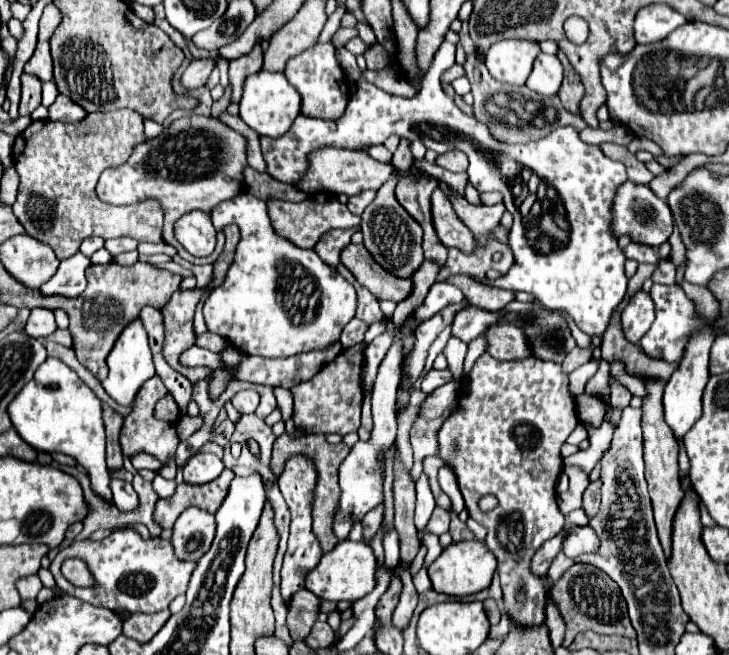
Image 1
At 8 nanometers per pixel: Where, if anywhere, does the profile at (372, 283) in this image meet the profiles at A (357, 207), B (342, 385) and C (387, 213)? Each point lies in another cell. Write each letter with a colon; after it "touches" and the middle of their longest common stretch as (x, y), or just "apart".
A: apart
B: apart
C: touches (380, 264)

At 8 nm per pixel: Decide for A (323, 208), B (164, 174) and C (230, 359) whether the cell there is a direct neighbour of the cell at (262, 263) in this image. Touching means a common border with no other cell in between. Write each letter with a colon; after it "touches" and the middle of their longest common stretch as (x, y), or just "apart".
A: touches (283, 236)
B: touches (227, 199)
C: touches (236, 348)

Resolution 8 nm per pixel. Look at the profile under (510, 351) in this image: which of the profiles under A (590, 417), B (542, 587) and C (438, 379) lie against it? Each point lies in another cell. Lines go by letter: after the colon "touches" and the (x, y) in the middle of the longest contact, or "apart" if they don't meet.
A: apart
B: touches (506, 360)
C: apart

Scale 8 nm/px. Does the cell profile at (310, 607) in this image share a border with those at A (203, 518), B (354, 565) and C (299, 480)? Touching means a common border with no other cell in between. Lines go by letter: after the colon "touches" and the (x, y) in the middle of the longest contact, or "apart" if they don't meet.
A: apart
B: touches (313, 593)
C: touches (294, 593)

